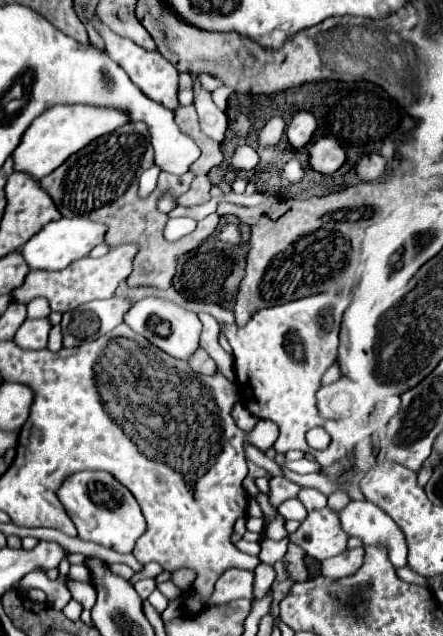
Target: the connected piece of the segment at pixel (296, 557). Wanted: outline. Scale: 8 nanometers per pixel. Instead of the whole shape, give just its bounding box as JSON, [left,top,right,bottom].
[285,543,307,581]

